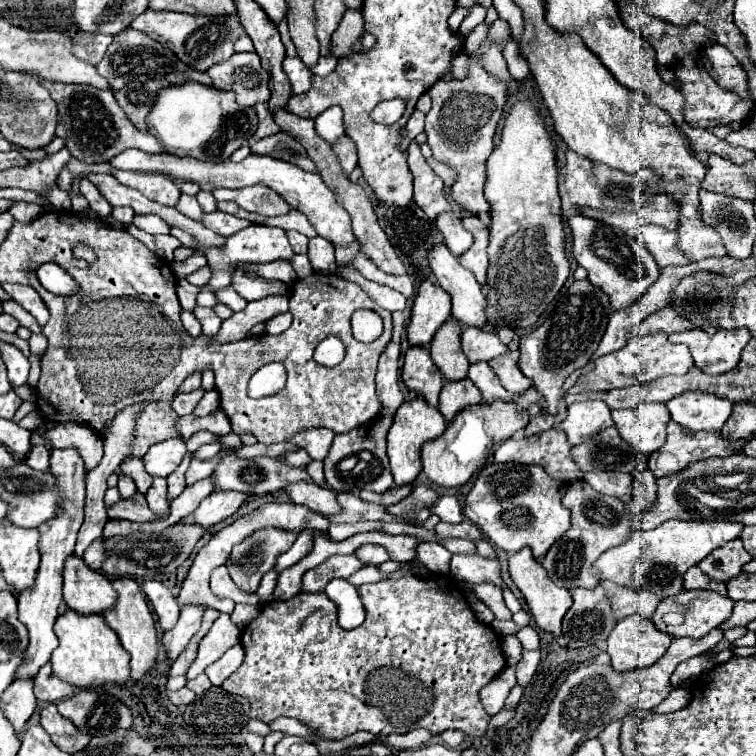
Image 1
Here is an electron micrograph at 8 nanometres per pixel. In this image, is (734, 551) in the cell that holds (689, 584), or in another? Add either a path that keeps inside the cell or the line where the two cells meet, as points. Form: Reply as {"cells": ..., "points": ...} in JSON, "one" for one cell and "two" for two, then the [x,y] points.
{"cells":"two","points":[[698,565],[699,569],[702,570],[702,572],[705,572],[710,578],[715,578],[727,583]]}

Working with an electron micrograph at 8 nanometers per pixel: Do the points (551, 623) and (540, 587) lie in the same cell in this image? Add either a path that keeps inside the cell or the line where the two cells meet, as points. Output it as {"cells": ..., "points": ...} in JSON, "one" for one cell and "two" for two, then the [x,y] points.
{"cells":"one","points":[[542,606]]}

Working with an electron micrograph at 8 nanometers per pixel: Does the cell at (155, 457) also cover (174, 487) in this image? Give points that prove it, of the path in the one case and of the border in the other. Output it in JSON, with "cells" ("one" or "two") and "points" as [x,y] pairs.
{"cells":"two","points":[[166,479],[173,471],[177,470],[177,467],[180,466],[181,461],[184,461],[185,455],[188,453]]}

